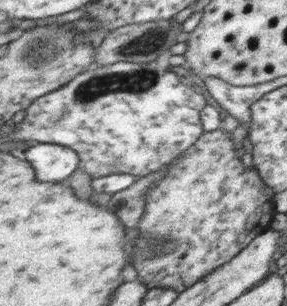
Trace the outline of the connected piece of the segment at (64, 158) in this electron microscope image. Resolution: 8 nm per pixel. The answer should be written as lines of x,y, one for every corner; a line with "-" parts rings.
30,143
24,153
42,182
66,180
82,164
77,151
63,144

